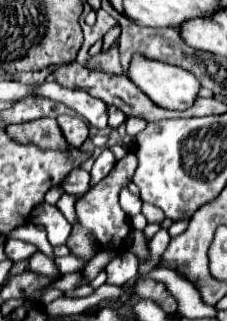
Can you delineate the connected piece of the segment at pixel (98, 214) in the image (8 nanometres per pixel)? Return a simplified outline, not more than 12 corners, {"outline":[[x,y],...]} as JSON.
{"outline":[[133,149],[75,201],[79,225],[67,241],[73,255],[125,249],[131,221],[119,193],[131,183]]}

